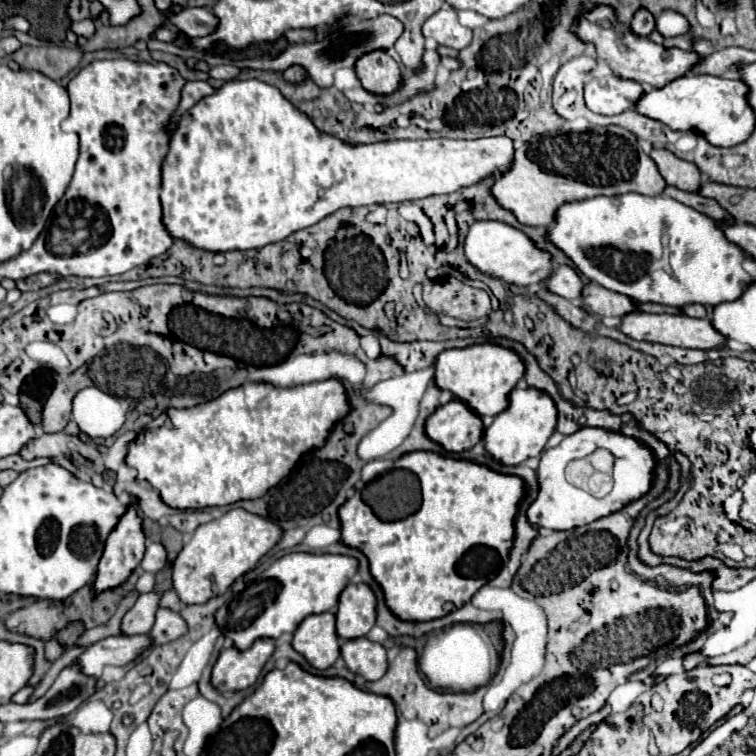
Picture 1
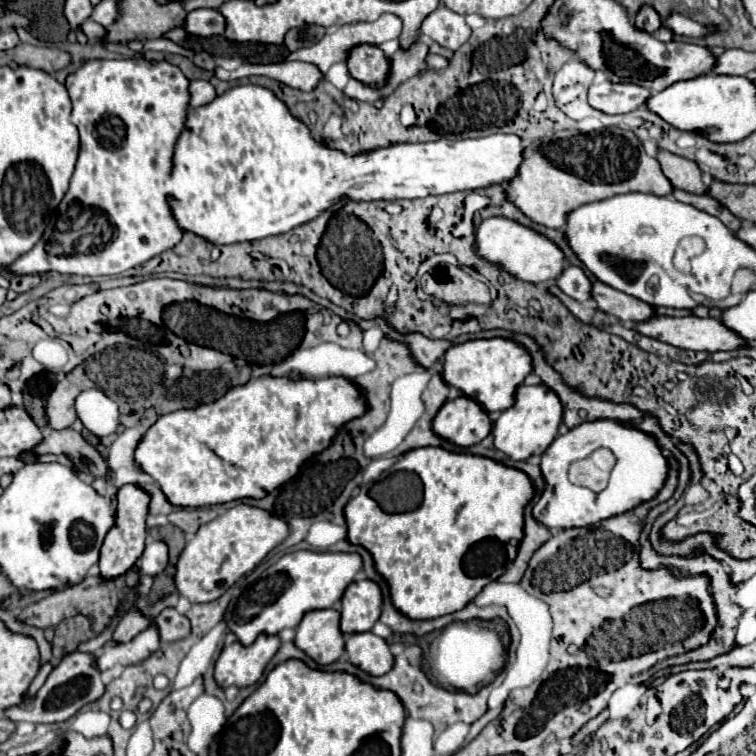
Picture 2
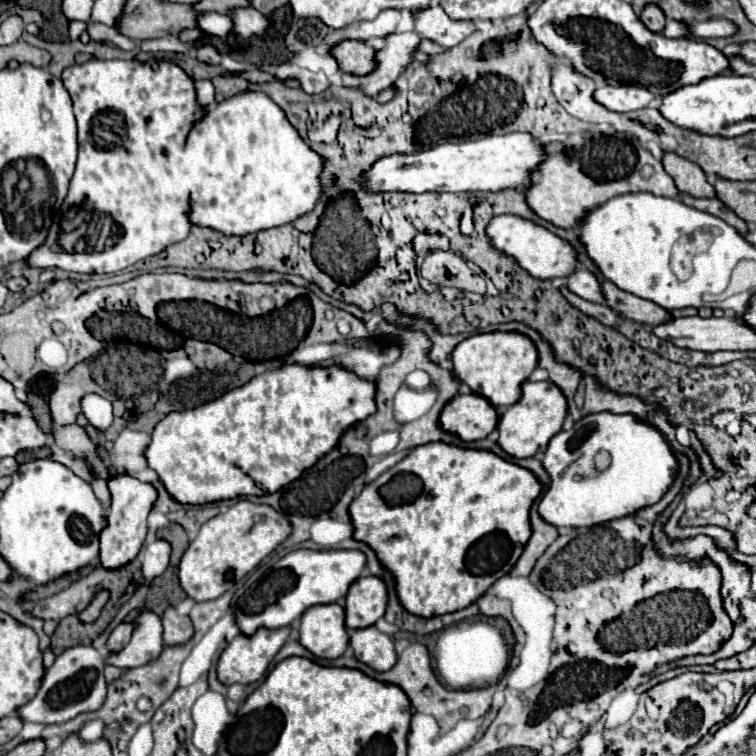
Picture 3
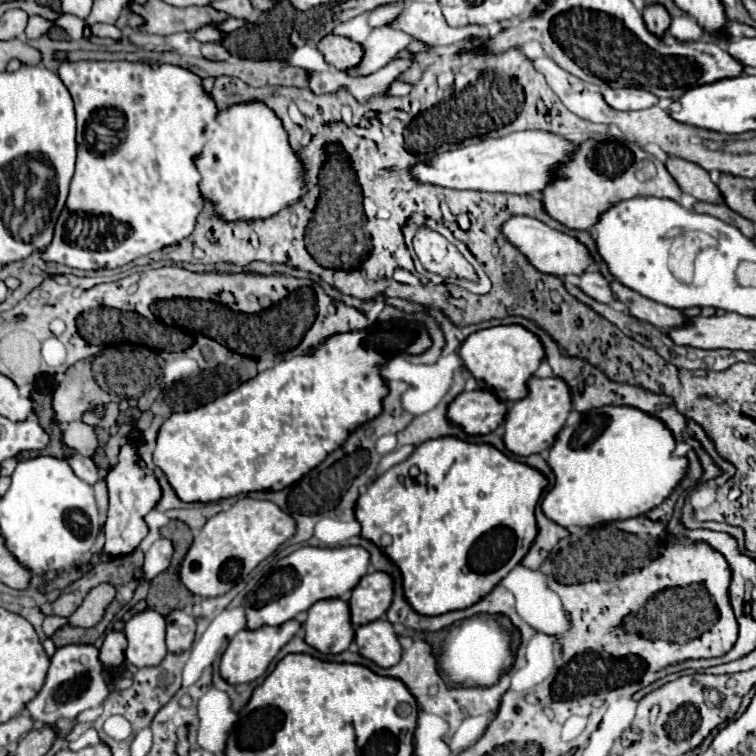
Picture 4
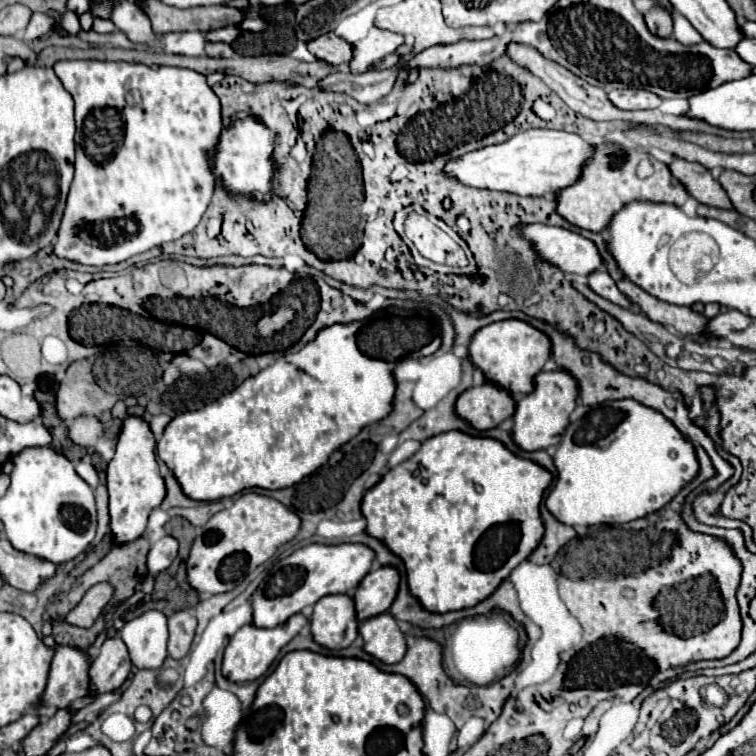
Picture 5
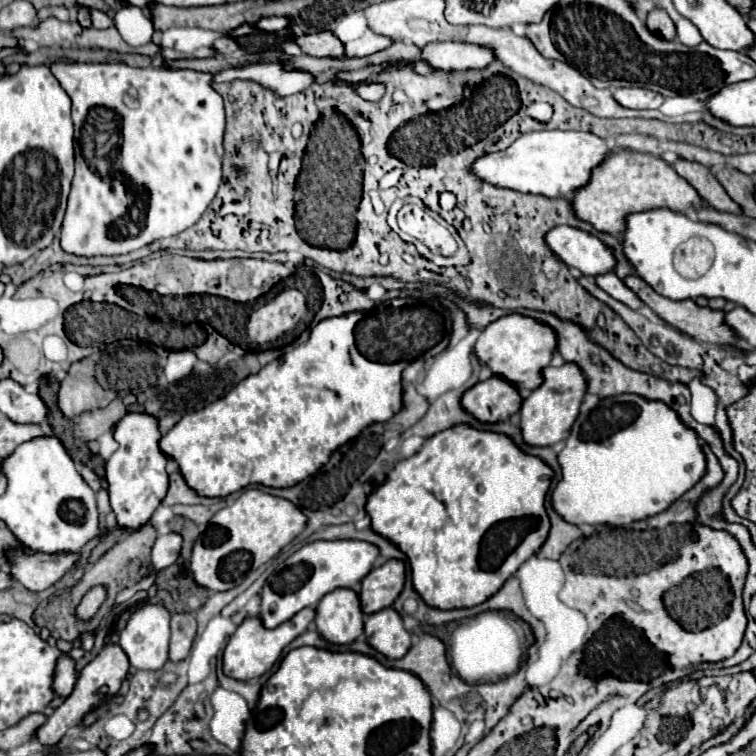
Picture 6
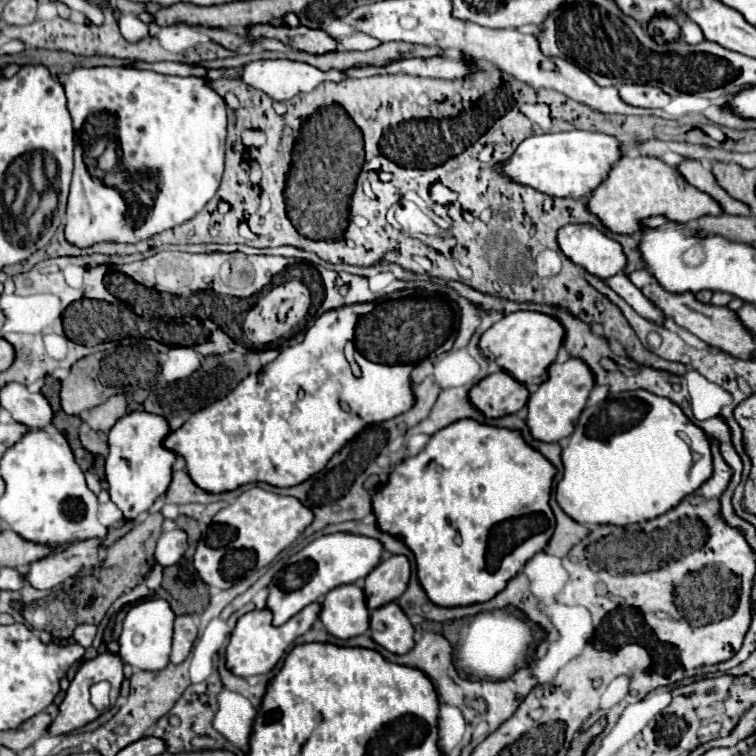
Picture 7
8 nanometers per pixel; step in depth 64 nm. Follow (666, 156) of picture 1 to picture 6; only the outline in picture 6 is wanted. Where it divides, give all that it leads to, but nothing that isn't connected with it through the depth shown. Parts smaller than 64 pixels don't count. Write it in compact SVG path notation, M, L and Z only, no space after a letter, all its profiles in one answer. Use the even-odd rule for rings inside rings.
M678 160L674 164L674 170L700 192L700 196L706 200L708 206L720 212L742 214L742 208L726 194L726 190L720 186L720 182L716 180L716 176L710 172L708 166L690 160Z

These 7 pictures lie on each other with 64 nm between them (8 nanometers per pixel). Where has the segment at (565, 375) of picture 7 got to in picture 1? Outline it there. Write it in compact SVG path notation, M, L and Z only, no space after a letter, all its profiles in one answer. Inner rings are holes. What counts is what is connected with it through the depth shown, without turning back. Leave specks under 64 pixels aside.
M514 388L510 392L510 406L504 412L500 412L484 432L486 452L500 460L502 464L522 464L526 458L540 456L548 438L556 430L556 420L558 420L556 404L544 390Z

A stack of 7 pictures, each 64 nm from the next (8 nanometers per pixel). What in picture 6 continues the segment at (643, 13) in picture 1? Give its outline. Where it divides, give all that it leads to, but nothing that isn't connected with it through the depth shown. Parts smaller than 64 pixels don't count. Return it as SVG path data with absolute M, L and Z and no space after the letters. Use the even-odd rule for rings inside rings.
M654 8L650 14L648 14L648 30L652 34L656 34L658 38L664 38L664 40L672 40L676 36L676 26L672 22L672 18L662 10L662 8Z

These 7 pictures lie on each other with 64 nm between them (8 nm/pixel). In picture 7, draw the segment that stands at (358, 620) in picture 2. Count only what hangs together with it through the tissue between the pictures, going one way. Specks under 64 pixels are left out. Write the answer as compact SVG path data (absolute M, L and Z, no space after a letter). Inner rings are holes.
M394 554L380 562L368 576L364 584L368 608L380 608L396 600L408 586L410 580L410 560L406 556Z

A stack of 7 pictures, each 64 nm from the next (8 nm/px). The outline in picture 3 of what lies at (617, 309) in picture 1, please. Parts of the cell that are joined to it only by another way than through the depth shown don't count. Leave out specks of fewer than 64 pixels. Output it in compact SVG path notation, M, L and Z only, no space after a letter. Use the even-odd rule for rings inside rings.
M610 280L602 282L602 290L604 290L608 306L634 322L658 326L658 324L672 320L672 314L666 308L660 308L658 304L652 304L650 300L644 300L640 296L632 296L630 292L624 292Z

